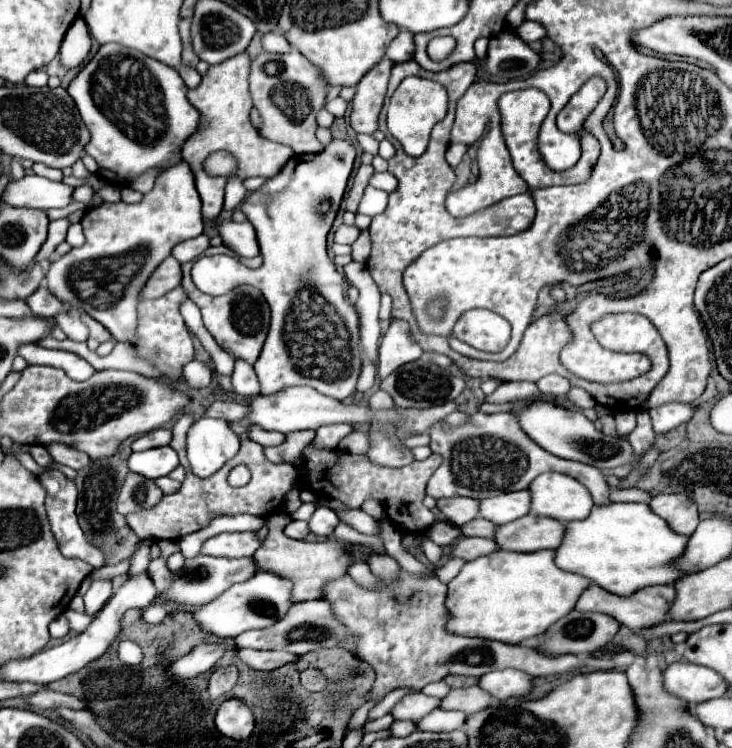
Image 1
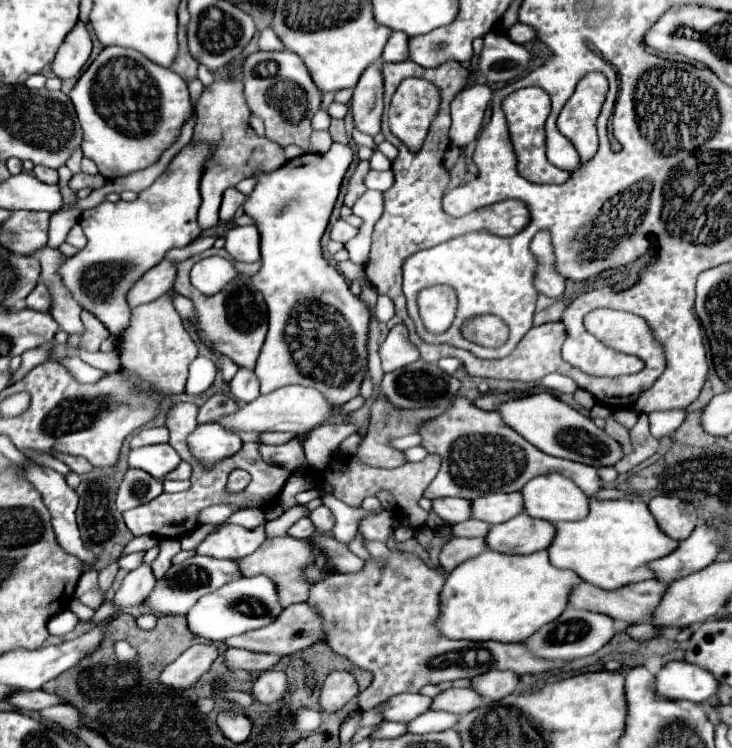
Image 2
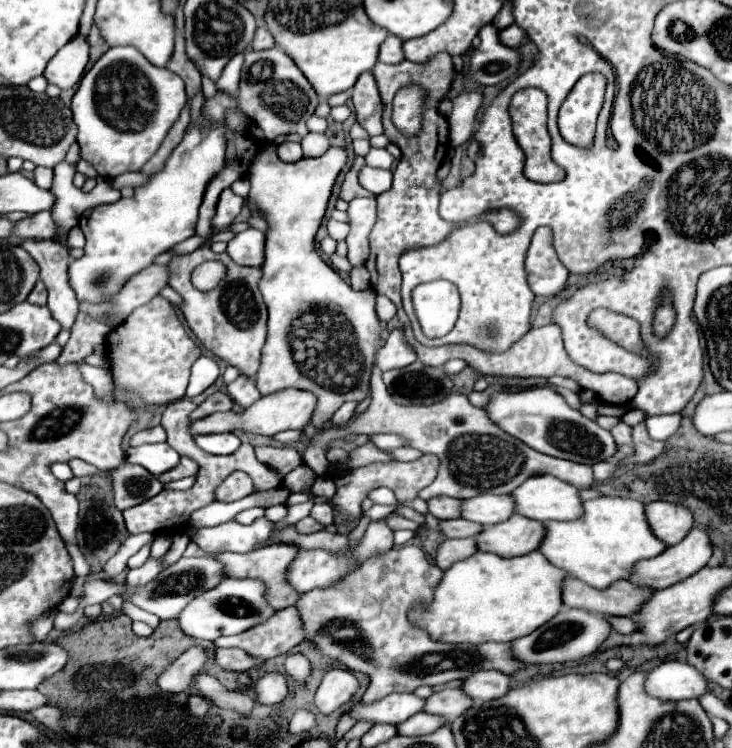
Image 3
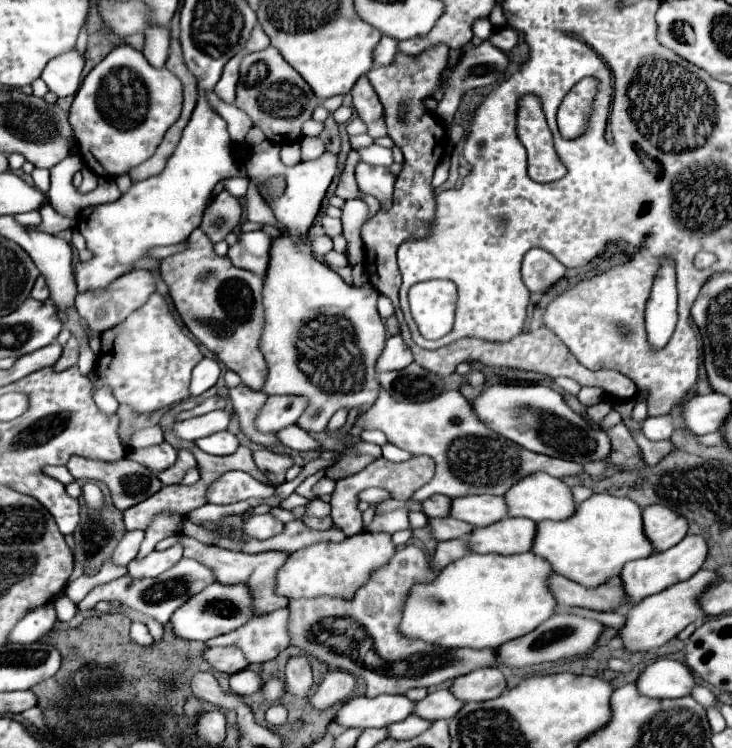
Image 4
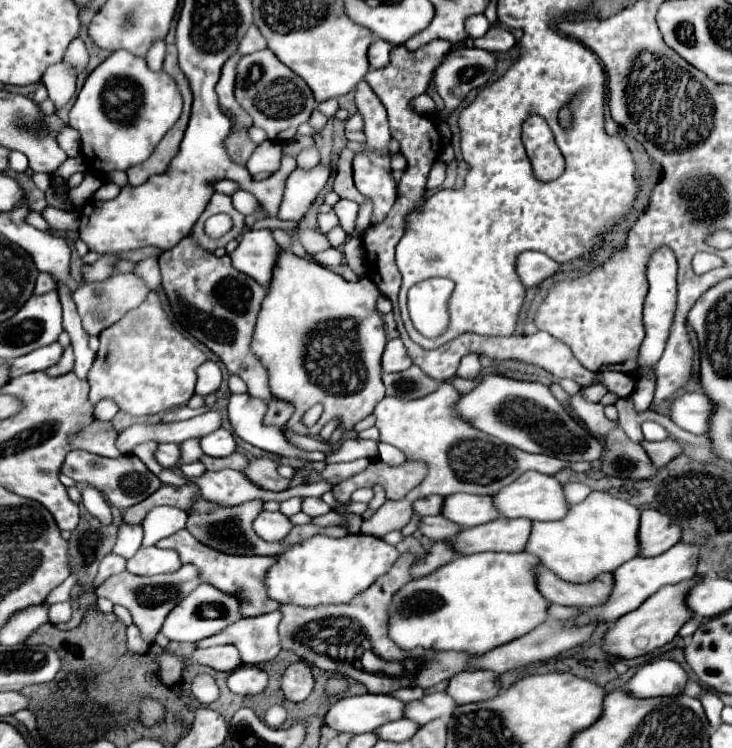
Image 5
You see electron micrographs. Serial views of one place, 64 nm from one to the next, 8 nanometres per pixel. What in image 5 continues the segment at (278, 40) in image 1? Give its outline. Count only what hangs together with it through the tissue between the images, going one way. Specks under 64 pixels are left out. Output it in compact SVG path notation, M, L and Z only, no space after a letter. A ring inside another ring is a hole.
M250 26L246 38L240 42L238 52L240 52L240 54L250 54L250 52L258 52L258 50L262 50L262 48L266 48L264 36L260 34L260 30L258 30L256 26Z

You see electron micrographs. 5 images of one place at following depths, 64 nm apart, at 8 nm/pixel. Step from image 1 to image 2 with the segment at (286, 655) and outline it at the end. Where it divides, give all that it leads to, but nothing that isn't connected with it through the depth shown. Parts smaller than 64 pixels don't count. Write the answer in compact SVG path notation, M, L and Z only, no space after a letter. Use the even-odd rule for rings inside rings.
M230 648L226 654L226 662L230 670L272 670L284 656L280 654L258 654L258 652L250 652L250 650L238 650L238 648Z

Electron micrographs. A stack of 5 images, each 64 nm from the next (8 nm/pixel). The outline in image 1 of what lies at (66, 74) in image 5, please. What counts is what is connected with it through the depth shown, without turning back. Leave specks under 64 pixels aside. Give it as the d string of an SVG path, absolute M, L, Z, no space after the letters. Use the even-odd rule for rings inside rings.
M78 16L72 26L68 28L62 46L60 46L60 56L62 56L62 64L70 70L76 68L84 62L84 58L90 52L90 32L86 22Z

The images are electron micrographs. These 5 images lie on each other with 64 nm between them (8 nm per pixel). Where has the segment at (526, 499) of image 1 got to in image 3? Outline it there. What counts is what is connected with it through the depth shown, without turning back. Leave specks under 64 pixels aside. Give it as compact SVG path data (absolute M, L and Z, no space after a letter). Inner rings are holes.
M480 494L470 500L464 500L462 504L462 518L466 520L484 520L484 526L508 520L514 514L514 498L510 494L506 496L492 496L492 494Z

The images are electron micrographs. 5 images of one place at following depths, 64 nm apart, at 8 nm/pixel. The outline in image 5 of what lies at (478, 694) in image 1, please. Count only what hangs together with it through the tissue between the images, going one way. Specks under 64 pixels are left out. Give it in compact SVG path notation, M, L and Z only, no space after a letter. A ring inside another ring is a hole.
M432 692L416 702L406 704L406 718L420 722L424 726L430 720L452 716L454 708L456 708L456 702L446 692Z

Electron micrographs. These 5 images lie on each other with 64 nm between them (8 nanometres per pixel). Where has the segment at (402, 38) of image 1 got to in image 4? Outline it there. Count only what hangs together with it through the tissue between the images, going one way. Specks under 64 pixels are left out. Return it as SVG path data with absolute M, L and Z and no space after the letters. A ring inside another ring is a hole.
M384 36L382 42L374 50L374 62L376 64L392 64L396 54L398 54L398 42L394 42L394 38L390 38L390 36Z

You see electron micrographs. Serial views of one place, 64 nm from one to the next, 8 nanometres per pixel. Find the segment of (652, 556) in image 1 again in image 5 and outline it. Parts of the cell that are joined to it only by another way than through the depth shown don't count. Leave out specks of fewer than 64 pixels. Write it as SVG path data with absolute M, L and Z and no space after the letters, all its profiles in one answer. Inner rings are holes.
M592 492L584 502L568 506L566 518L562 518L558 522L534 522L526 552L538 556L540 562L548 570L558 574L562 580L586 584L604 572L614 572L618 566L622 566L624 562L638 556L638 550L640 550L638 526L640 526L640 510L636 506L632 506L626 500L614 498L608 492Z

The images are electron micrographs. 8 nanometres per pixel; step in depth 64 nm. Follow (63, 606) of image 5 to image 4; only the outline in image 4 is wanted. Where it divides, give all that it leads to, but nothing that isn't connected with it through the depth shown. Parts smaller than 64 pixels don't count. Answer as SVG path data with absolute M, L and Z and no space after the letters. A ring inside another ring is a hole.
M67 596L57 599L54 603L57 619L61 622L70 621L76 614L77 605L74 604ZM73 614L73 617L70 617Z

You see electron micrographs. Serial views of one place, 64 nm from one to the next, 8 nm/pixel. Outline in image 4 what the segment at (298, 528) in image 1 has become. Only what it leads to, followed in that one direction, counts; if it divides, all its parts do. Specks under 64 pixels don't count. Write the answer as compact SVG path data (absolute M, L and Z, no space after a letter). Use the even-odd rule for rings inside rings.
M304 516L302 522L312 528L312 530L326 530L326 528L332 528L332 518L314 518L314 516Z

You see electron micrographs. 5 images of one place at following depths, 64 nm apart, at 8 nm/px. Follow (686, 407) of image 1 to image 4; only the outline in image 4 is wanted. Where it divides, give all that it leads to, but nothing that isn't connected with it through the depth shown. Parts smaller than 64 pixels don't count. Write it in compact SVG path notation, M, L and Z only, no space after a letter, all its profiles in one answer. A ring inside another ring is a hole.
M670 414L646 418L646 438L650 440L668 440L674 430L676 430L676 424Z

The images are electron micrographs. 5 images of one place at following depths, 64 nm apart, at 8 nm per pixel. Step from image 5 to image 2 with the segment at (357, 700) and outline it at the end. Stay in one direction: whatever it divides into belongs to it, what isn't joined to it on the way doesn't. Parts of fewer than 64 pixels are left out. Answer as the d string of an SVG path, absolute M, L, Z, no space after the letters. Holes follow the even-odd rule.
M396 694L386 702L384 718L392 722L410 722L430 710L432 698L422 694Z

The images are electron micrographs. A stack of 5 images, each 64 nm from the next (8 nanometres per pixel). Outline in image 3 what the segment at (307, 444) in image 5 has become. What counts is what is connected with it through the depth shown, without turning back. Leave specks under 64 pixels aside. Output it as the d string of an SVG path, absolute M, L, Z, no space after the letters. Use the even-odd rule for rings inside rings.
M296 430L278 432L278 434L274 436L274 440L276 440L276 442L282 442L282 444L286 444L286 446L290 446L290 444L296 444L300 438L302 438L302 432L296 432Z

